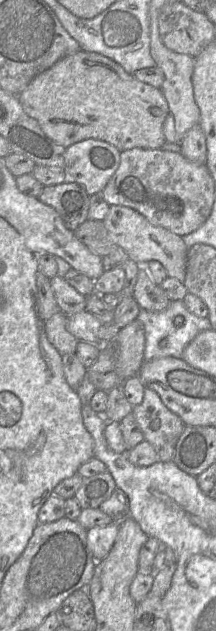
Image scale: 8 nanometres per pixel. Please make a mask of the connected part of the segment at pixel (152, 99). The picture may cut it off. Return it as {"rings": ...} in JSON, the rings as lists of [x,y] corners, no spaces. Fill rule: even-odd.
{"rings":[[[80,50],[60,59],[17,97],[45,135],[63,147],[85,139],[108,142],[119,151],[160,149],[166,143],[163,123],[170,112],[161,90],[137,80],[115,61],[96,52]]]}

